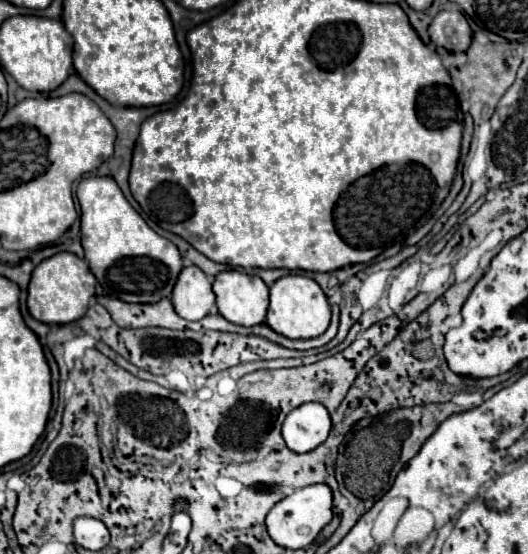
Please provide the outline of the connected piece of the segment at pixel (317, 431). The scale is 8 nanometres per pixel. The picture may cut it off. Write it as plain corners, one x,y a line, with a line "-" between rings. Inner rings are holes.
303,403
293,409
283,425
281,437
293,453
309,453
317,449
331,431
331,417
319,403

